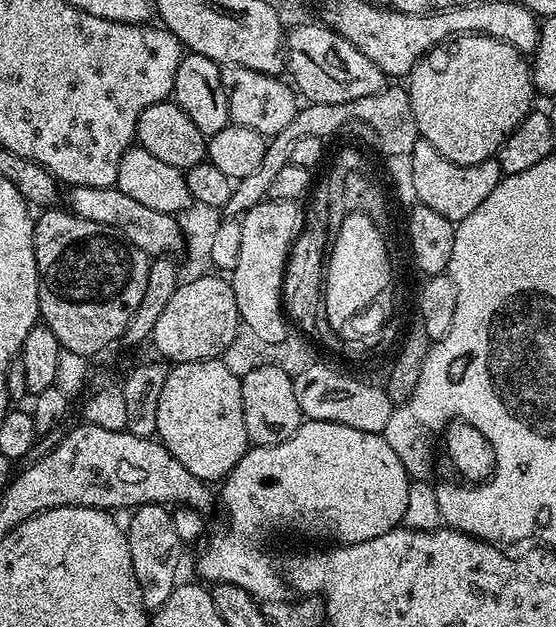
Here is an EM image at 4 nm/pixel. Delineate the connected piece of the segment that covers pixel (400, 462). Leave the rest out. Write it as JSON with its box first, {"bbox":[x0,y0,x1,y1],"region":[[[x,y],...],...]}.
{"bbox":[197,420,419,602],"region":[[[305,420],[299,431],[287,442],[266,448],[250,447],[225,477],[220,485],[221,492],[219,488],[219,504],[229,511],[229,529],[217,532],[213,537],[210,535],[204,541],[205,549],[197,560],[197,572],[202,576],[200,579],[209,580],[205,582],[210,585],[243,586],[243,590],[261,602],[286,599],[287,581],[284,575],[278,565],[277,568],[273,565],[264,542],[253,540],[253,536],[260,532],[277,532],[280,528],[306,532],[309,536],[321,536],[329,531],[342,532],[345,538],[381,536],[410,519],[418,483],[419,477],[413,473],[412,462],[389,434]]]}

